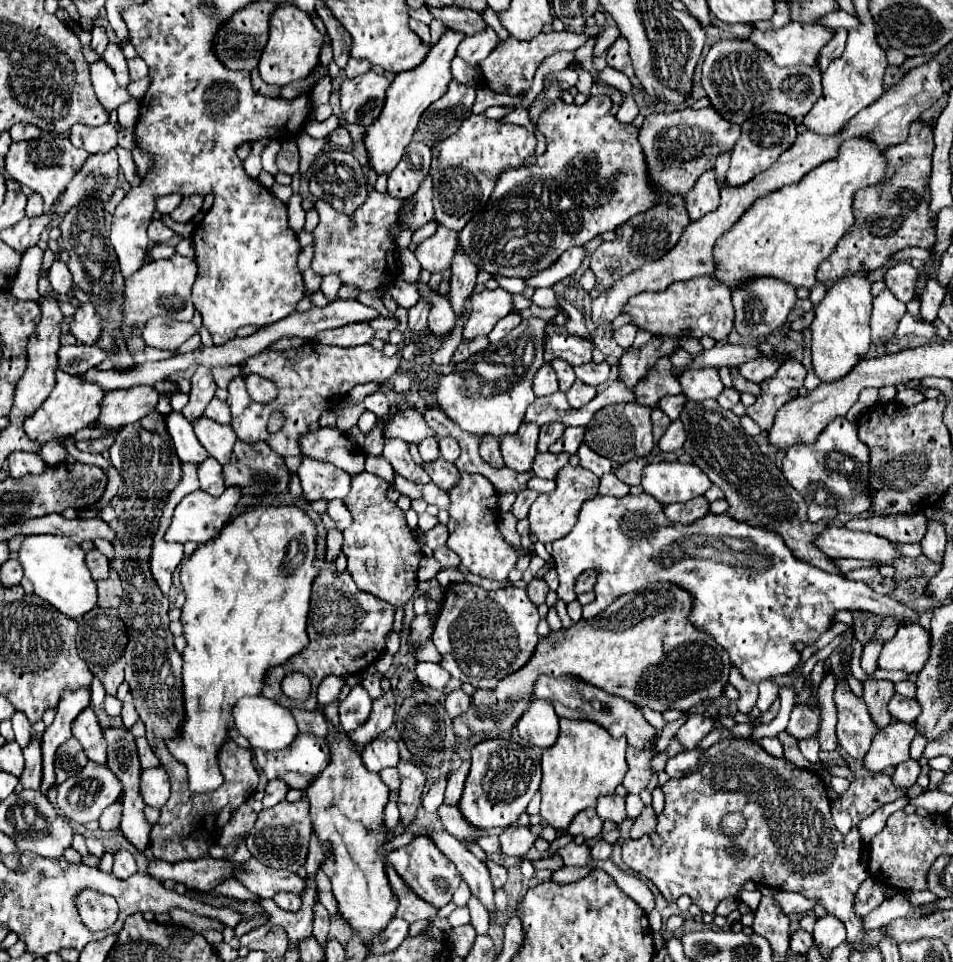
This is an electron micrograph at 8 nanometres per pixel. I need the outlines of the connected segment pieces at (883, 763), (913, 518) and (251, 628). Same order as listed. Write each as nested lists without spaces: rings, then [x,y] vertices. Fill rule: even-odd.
[[[891,723],[873,737],[873,743],[863,757],[863,767],[871,773],[885,773],[909,759],[909,745],[915,737],[915,727],[909,723]]]
[[[923,513],[913,515],[897,515],[897,517],[867,517],[867,519],[851,519],[845,523],[847,529],[867,531],[881,537],[889,537],[895,543],[921,543],[925,535],[927,517]]]
[[[257,507],[251,509],[243,515],[237,515],[231,523],[227,523],[227,527],[221,529],[219,537],[211,539],[205,545],[199,545],[197,551],[193,553],[191,559],[187,559],[181,567],[181,583],[185,587],[185,595],[187,601],[181,607],[181,623],[183,623],[183,637],[187,639],[187,647],[183,649],[181,657],[183,657],[183,707],[185,707],[185,719],[181,725],[181,731],[165,741],[169,751],[173,753],[173,757],[183,763],[189,771],[189,789],[195,793],[209,793],[221,787],[223,783],[223,775],[219,771],[219,763],[217,763],[217,755],[219,749],[225,741],[229,741],[229,731],[233,729],[233,717],[231,717],[231,709],[233,705],[245,697],[245,695],[261,695],[263,691],[263,683],[265,677],[269,673],[269,669],[287,663],[291,657],[299,655],[307,645],[309,645],[309,637],[307,637],[307,613],[309,613],[309,597],[311,597],[311,583],[317,575],[317,569],[313,569],[313,559],[315,559],[315,523],[297,507]]]

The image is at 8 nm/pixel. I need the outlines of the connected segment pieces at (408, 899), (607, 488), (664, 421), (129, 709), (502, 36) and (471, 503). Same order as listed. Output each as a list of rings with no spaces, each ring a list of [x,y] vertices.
[[[385,863],[385,871],[387,871],[387,879],[389,879],[389,885],[393,889],[393,893],[397,895],[397,913],[395,917],[401,917],[405,919],[407,923],[415,923],[419,919],[433,919],[435,917],[435,909],[433,905],[425,905],[425,901],[421,901],[415,893],[411,893],[411,889],[401,881],[401,877],[397,875],[397,871],[393,869],[393,865]]]
[[[605,475],[601,477],[599,485],[599,495],[613,495],[613,497],[625,497],[629,495],[629,485],[619,481],[615,475]]]
[[[655,409],[651,417],[653,417],[653,437],[655,441],[659,441],[661,435],[667,431],[667,427],[671,425],[671,419],[661,409]]]
[[[125,699],[125,701],[123,701],[121,717],[123,717],[123,725],[125,725],[125,729],[131,729],[131,727],[135,725],[135,721],[139,719],[139,715],[137,715],[135,705],[133,705],[133,701],[131,701],[131,699]]]
[[[487,9],[487,11],[483,11],[483,17],[485,17],[485,23],[499,35],[499,41],[507,41],[509,39],[509,33],[503,29],[503,25],[499,23],[499,19],[497,19],[497,13],[493,11],[493,9]]]
[[[461,473],[461,485],[457,485],[457,489],[449,491],[451,497],[451,507],[449,507],[449,541],[447,547],[453,549],[459,557],[461,563],[479,577],[487,577],[493,581],[505,581],[509,571],[517,565],[519,561],[519,553],[501,537],[501,531],[497,527],[497,519],[499,519],[499,511],[497,511],[497,491],[493,487],[493,483],[481,475],[471,475],[471,473]]]

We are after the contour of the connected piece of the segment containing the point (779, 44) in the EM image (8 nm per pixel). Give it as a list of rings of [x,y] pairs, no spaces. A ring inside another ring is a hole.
[[[791,21],[783,29],[773,29],[765,33],[753,29],[749,41],[753,41],[755,45],[761,45],[761,49],[771,53],[773,61],[779,67],[787,67],[787,65],[817,65],[819,51],[831,41],[831,37],[833,37],[833,31],[823,25],[797,25]]]

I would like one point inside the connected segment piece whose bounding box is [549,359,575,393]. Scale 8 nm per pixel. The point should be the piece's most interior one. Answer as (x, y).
(564, 371)

